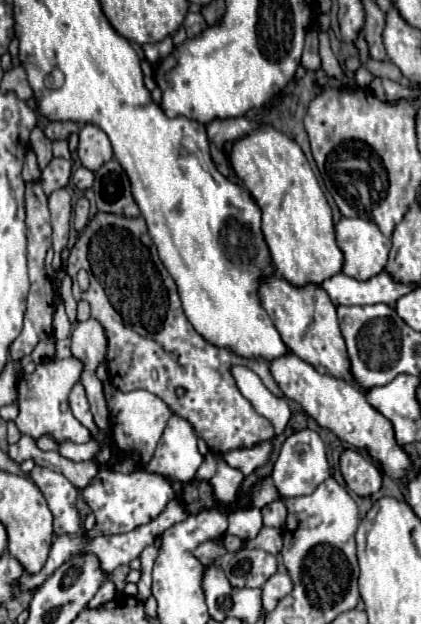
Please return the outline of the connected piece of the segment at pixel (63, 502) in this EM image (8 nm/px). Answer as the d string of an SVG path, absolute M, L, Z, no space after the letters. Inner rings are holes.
M35 465L35 469L31 471L31 479L41 489L41 493L47 499L47 505L55 517L53 519L55 535L79 533L81 519L79 519L79 511L75 507L79 493L69 483L69 479L61 473L55 473L55 471L39 467L39 465Z

